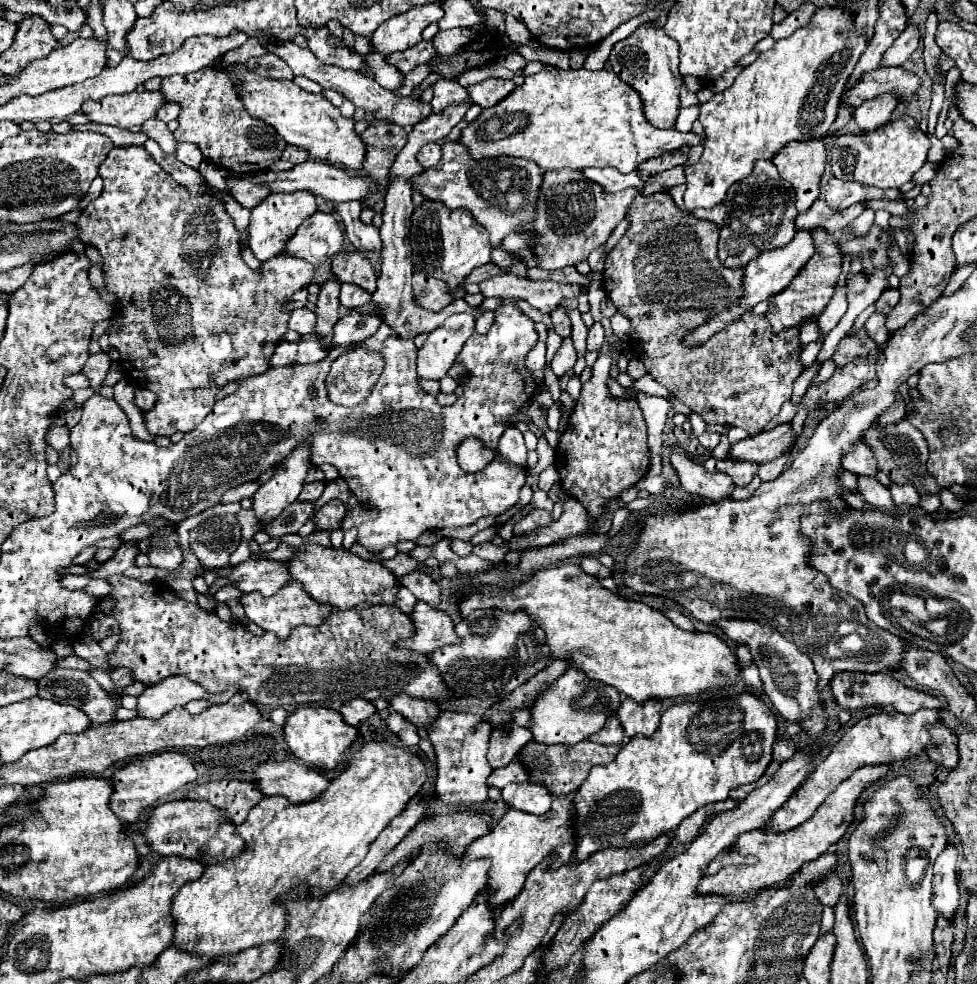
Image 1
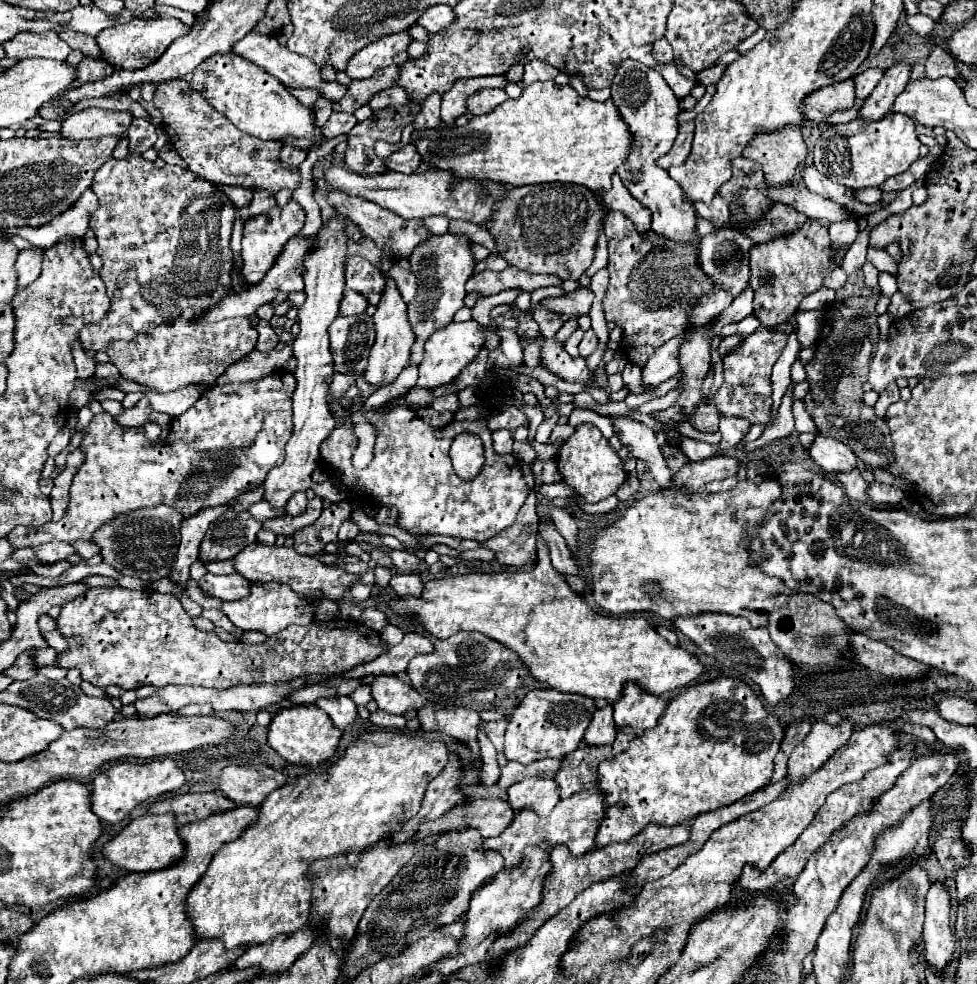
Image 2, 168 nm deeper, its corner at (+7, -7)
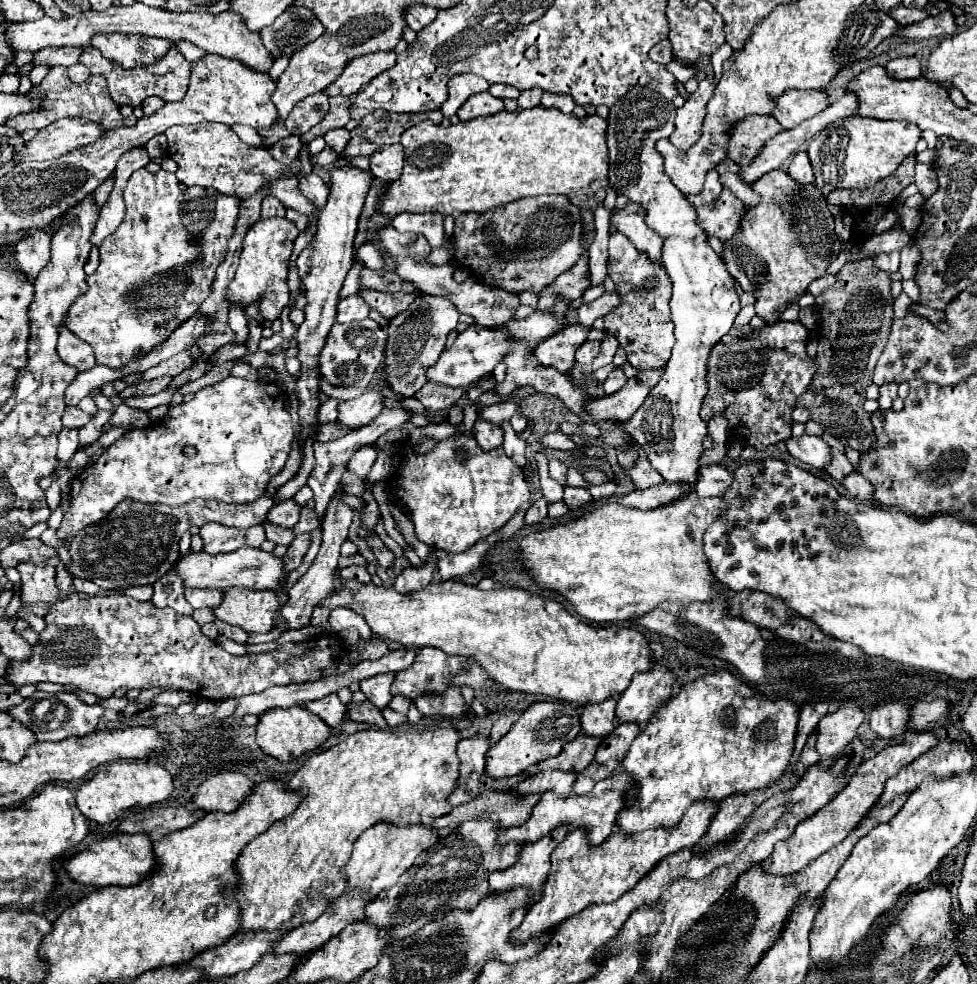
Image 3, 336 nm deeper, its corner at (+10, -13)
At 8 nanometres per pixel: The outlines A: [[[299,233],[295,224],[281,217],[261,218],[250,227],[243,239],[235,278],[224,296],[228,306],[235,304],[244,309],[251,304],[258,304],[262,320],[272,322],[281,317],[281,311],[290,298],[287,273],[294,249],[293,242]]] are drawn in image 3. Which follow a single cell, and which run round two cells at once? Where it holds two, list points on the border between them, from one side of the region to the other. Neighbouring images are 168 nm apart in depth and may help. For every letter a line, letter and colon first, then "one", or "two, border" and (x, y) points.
A: one

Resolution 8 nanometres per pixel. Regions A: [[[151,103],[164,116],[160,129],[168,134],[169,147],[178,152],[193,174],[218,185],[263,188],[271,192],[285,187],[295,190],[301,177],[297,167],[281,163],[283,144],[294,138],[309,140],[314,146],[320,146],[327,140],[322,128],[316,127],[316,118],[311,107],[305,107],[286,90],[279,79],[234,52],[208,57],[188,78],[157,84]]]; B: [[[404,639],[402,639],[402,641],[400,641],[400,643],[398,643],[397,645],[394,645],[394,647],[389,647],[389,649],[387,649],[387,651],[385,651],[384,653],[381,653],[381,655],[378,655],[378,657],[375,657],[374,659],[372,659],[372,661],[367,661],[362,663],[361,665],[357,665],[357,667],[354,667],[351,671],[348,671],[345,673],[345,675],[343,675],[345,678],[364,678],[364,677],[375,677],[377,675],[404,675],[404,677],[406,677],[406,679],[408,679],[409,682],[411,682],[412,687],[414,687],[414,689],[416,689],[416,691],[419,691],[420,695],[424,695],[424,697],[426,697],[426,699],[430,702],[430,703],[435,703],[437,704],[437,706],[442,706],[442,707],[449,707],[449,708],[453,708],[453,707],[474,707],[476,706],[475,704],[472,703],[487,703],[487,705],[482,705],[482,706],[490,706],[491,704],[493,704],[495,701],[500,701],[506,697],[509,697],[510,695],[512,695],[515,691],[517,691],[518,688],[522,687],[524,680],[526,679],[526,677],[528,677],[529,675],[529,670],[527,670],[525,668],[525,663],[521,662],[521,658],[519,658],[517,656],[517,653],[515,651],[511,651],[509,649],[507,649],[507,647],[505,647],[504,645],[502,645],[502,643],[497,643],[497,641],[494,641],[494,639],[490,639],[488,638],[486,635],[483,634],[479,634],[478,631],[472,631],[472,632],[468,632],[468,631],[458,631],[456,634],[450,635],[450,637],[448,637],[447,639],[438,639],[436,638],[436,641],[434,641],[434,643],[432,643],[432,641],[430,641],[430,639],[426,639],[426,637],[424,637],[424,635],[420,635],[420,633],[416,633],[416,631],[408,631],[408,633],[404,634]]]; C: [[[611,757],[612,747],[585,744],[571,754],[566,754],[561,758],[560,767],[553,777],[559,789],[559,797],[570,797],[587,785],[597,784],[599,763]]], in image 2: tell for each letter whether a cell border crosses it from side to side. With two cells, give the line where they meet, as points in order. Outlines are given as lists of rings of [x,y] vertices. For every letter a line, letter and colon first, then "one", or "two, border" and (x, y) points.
A: two, border (188, 78), (189, 85), (197, 89), (214, 108), (238, 128), (258, 138), (283, 143)
B: two, border (434, 643), (432, 652), (418, 653), (409, 661), (404, 674)
C: one

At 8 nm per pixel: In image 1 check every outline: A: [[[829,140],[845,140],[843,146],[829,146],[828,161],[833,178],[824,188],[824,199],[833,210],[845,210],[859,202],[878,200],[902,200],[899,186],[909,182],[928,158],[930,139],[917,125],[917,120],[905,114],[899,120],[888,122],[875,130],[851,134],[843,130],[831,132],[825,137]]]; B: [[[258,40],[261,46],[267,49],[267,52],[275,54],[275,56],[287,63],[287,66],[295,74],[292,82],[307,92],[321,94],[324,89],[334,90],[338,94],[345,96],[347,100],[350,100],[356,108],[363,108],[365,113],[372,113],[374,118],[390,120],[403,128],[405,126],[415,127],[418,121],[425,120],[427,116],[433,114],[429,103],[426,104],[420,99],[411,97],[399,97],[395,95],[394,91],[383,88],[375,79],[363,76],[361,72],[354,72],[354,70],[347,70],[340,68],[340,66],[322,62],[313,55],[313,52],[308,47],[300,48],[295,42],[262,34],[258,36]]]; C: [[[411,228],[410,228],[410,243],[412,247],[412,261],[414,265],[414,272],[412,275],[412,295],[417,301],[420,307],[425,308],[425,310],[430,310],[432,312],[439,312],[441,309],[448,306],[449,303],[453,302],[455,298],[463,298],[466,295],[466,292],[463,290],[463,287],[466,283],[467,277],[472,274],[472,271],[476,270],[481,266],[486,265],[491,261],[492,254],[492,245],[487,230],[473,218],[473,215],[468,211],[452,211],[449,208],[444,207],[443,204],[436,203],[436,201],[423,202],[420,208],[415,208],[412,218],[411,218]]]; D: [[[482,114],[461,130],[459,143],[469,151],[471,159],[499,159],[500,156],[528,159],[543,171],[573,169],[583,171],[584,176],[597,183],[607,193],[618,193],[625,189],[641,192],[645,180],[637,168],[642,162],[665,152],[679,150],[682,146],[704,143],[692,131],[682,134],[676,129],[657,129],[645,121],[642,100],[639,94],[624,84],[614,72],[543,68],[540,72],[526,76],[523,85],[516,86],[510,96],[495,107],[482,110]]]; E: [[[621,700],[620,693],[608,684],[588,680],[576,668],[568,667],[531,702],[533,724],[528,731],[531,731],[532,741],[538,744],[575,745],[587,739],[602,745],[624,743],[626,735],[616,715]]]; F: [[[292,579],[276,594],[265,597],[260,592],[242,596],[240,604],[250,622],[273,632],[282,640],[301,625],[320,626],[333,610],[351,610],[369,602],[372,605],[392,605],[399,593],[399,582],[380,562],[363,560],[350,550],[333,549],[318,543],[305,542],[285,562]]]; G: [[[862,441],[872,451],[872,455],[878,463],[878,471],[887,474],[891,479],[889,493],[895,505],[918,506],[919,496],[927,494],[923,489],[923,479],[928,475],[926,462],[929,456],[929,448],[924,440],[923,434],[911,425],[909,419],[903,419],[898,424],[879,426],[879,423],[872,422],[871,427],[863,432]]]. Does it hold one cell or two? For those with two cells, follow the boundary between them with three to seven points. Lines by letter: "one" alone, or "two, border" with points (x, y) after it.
A: two, border (833, 177), (851, 179), (875, 187), (897, 189)
B: two, border (295, 77), (297, 75), (304, 76), (324, 88)
C: two, border (414, 269), (418, 268), (440, 279), (450, 294), (458, 289), (462, 290)
D: two, border (582, 170), (589, 166), (612, 166), (623, 173), (636, 171)
E: two, border (615, 715), (610, 715), (590, 738)
F: two, border (292, 579), (312, 598), (319, 602), (327, 603), (333, 609)
G: two, border (891, 483), (910, 483), (919, 495)

